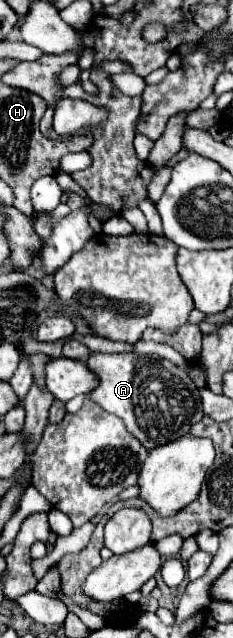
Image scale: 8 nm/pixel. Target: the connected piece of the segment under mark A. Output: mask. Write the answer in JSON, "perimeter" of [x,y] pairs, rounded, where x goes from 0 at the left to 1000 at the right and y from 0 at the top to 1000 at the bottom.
{"perimeter":[[[403,552],[378,561],[378,577],[429,592],[429,602],[386,614],[386,624],[455,646],[524,655],[541,674],[558,674],[627,705],[781,687],[781,680],[807,680],[824,665],[876,655],[850,608],[807,586],[730,564],[635,555]]]}

